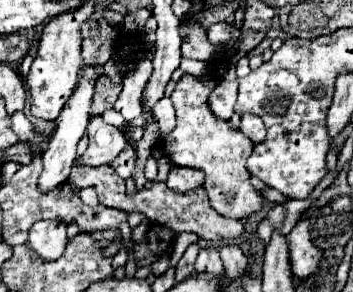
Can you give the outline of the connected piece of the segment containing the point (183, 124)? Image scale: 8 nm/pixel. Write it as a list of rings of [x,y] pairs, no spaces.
[[[222,58],[222,60],[214,60],[210,64],[210,72],[206,76],[192,76],[192,74],[184,74],[178,82],[176,82],[176,88],[170,96],[174,108],[176,108],[176,128],[168,134],[168,136],[162,136],[158,148],[162,150],[162,154],[172,160],[172,164],[178,164],[178,166],[192,166],[192,168],[198,168],[205,174],[205,182],[203,184],[204,190],[210,198],[210,204],[216,212],[220,212],[222,216],[226,218],[236,218],[236,220],[242,220],[242,218],[248,218],[252,212],[260,210],[262,208],[262,196],[260,192],[254,190],[254,186],[250,184],[250,172],[246,170],[246,160],[248,156],[252,154],[252,148],[254,144],[250,142],[250,138],[246,138],[238,128],[232,128],[230,120],[220,120],[214,116],[214,112],[210,110],[210,104],[208,104],[208,98],[212,94],[212,90],[216,88],[218,80],[220,80],[220,70],[228,64],[228,58]]]

